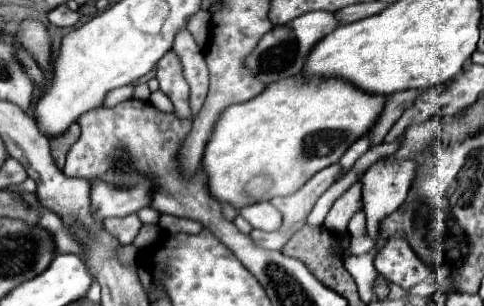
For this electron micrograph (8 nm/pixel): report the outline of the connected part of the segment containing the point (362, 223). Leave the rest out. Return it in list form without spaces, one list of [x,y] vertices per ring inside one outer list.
[[[356,211],[350,219],[350,227],[348,227],[350,235],[366,235],[366,219],[364,219],[364,211]]]

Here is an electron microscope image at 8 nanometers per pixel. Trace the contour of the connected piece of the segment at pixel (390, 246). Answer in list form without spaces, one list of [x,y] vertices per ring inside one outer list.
[[[390,239],[386,247],[376,255],[374,267],[390,283],[400,285],[402,289],[410,289],[430,275],[430,269],[418,259],[418,255],[404,239]]]

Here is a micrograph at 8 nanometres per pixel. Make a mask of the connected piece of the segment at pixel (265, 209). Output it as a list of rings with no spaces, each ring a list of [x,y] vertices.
[[[254,203],[252,207],[244,207],[240,215],[256,229],[262,231],[276,231],[282,223],[282,215],[270,203]]]

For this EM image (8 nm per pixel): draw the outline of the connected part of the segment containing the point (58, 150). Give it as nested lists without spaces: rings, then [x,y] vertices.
[[[74,123],[74,125],[64,133],[64,135],[56,135],[56,137],[50,139],[52,155],[54,155],[58,167],[64,167],[66,153],[68,153],[68,149],[78,141],[78,137],[80,137],[80,127],[78,127],[78,123]]]

